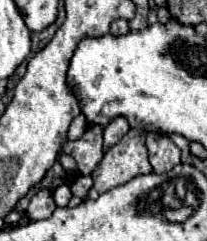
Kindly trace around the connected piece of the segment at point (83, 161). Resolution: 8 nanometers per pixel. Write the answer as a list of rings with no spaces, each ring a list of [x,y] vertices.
[[[90,125],[80,139],[66,141],[62,145],[62,153],[76,159],[76,167],[78,167],[80,175],[92,175],[98,161],[102,159],[102,155],[104,155],[102,131],[104,131],[104,127]]]

